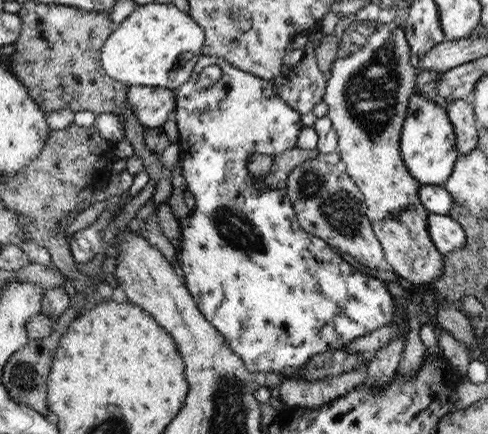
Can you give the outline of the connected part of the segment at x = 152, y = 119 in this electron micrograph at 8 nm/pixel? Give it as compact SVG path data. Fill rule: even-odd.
M130 86L128 101L144 128L162 127L177 108L176 92L157 86Z

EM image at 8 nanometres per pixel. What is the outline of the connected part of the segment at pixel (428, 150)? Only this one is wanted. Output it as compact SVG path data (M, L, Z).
M414 90L409 112L402 129L402 152L406 154L406 166L422 185L443 185L452 176L460 152L457 150L457 133L452 119L443 105Z

